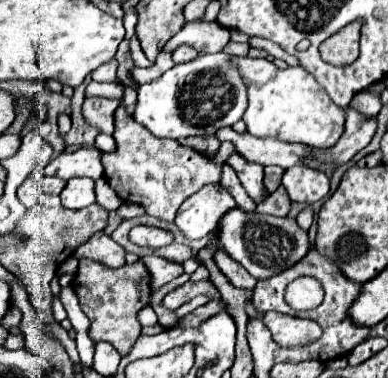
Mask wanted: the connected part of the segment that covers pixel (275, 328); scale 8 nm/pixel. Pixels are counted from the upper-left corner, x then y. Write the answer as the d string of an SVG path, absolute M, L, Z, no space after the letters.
M246 301L246 313L250 319L262 321L270 331L276 343L286 343L286 345L304 345L312 343L320 337L320 327L314 321L282 315L282 313L264 313L252 307L252 301Z

